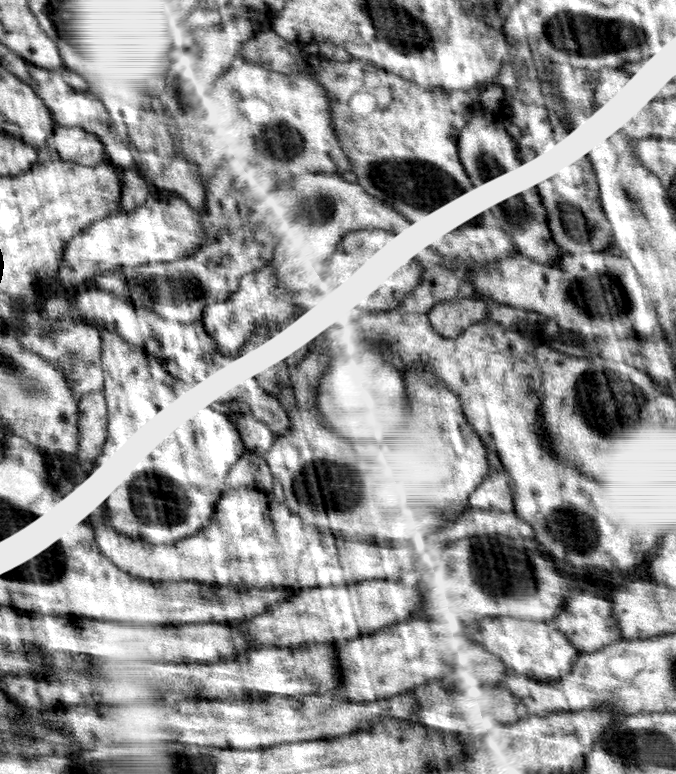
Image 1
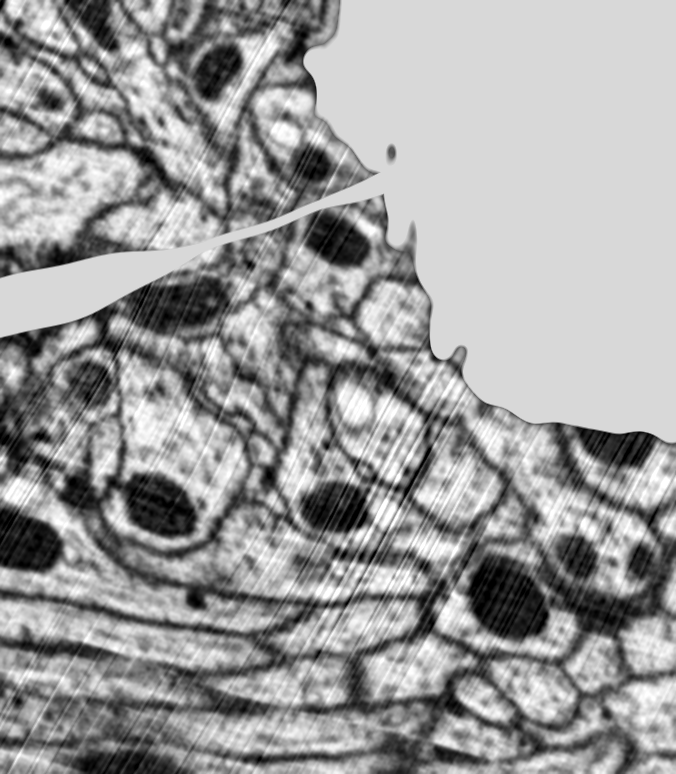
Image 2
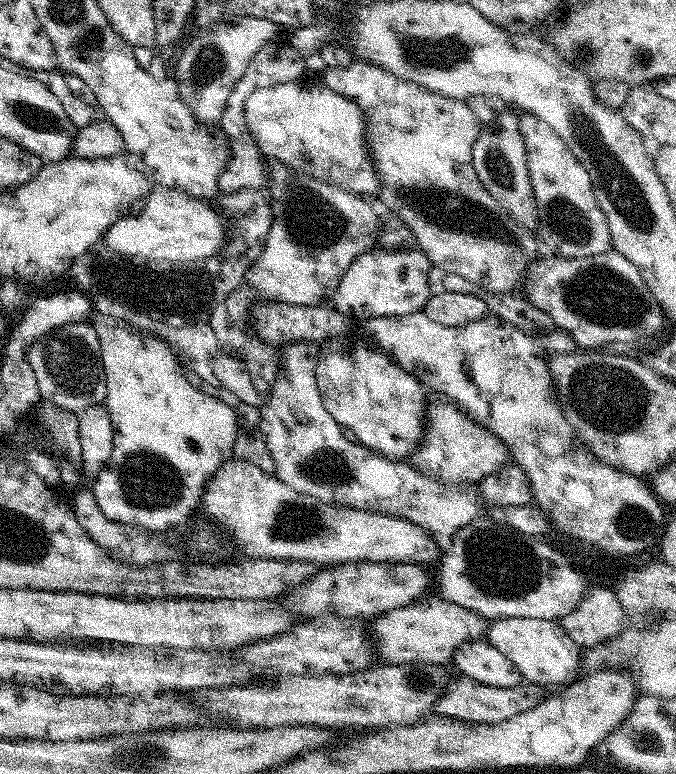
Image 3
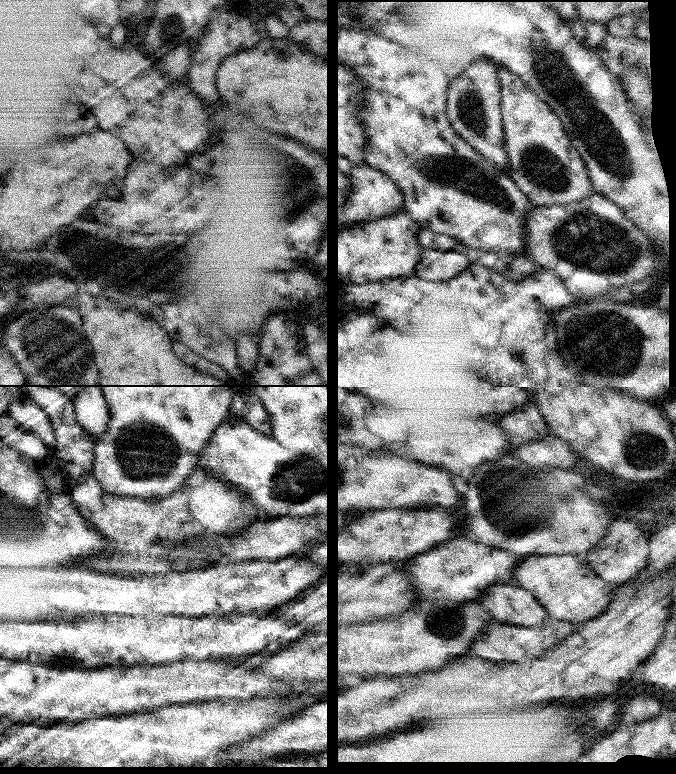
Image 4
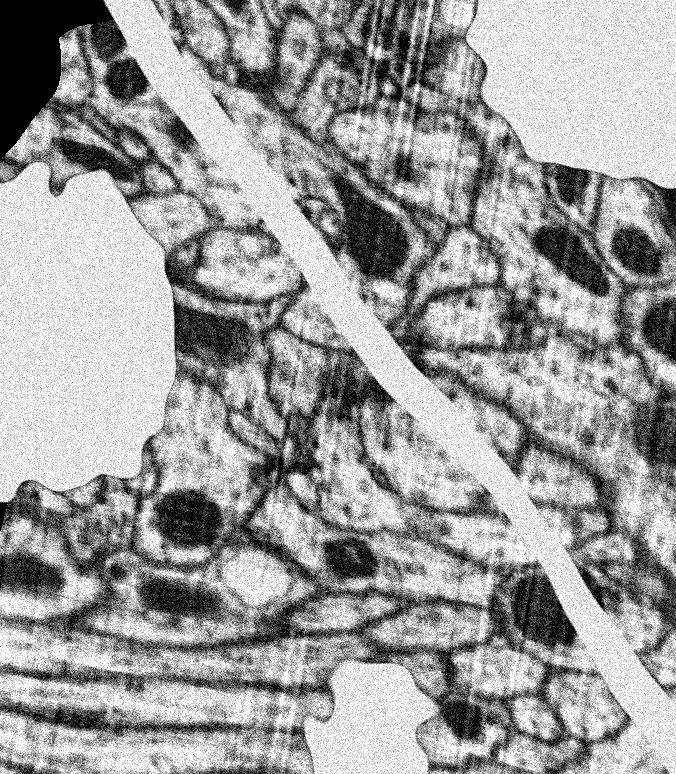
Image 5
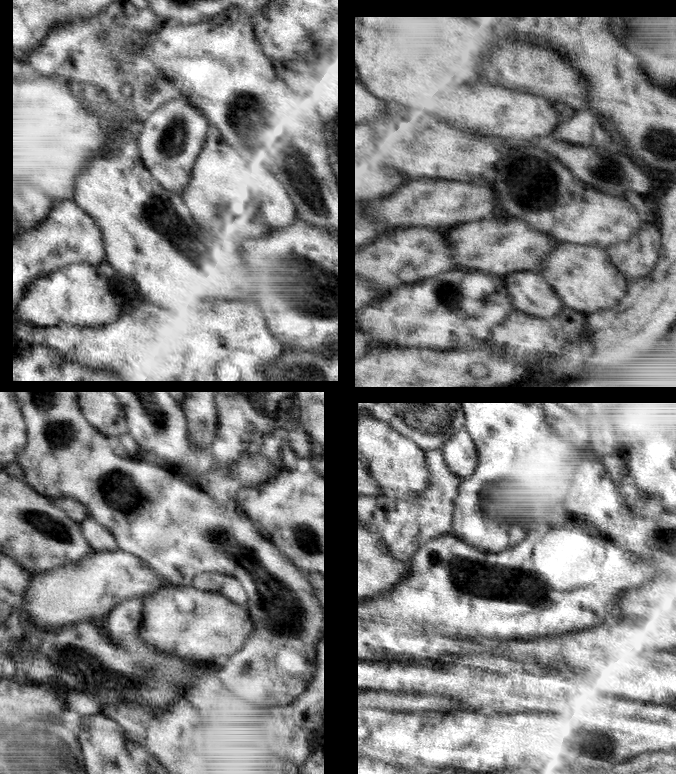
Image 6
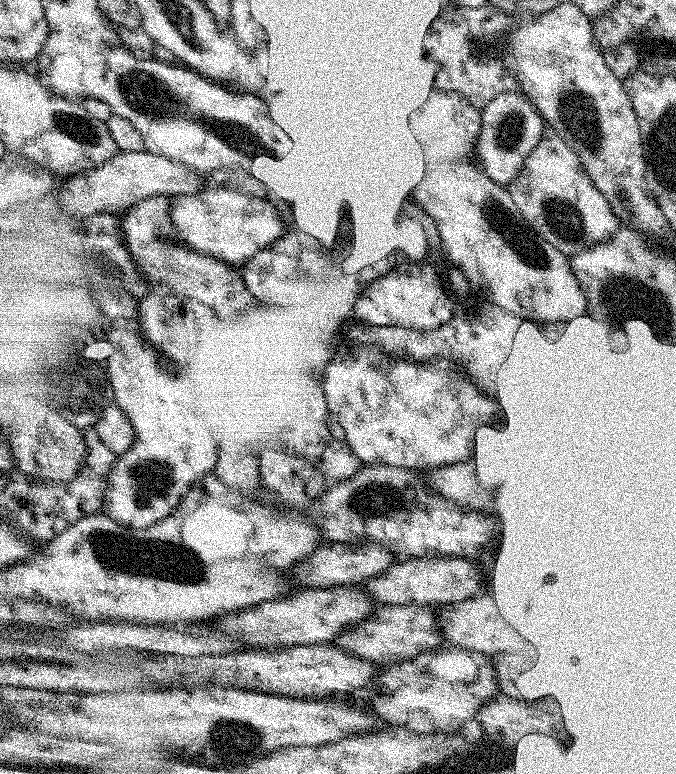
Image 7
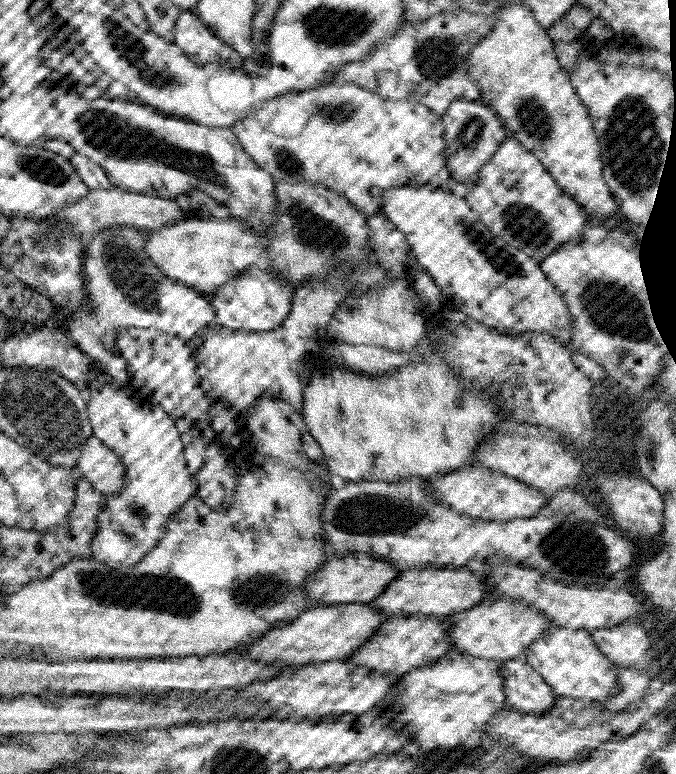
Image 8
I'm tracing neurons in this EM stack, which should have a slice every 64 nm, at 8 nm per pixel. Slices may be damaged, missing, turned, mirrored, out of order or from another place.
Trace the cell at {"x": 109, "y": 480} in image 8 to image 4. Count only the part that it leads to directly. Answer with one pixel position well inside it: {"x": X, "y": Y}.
{"x": 91, "y": 408}

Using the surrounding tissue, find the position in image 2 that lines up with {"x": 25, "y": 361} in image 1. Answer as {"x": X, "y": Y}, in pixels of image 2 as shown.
{"x": 43, "y": 382}

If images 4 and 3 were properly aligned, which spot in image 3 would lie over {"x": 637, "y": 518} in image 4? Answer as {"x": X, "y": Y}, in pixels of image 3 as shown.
{"x": 624, "y": 589}

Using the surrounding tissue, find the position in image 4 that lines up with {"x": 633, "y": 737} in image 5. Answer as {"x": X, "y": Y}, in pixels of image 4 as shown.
{"x": 626, "y": 613}

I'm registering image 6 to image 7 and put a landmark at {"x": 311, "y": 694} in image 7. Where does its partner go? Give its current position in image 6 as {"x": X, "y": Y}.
{"x": 674, "y": 700}

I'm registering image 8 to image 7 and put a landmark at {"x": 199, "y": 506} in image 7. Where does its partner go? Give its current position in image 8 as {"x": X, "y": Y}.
{"x": 185, "y": 537}

